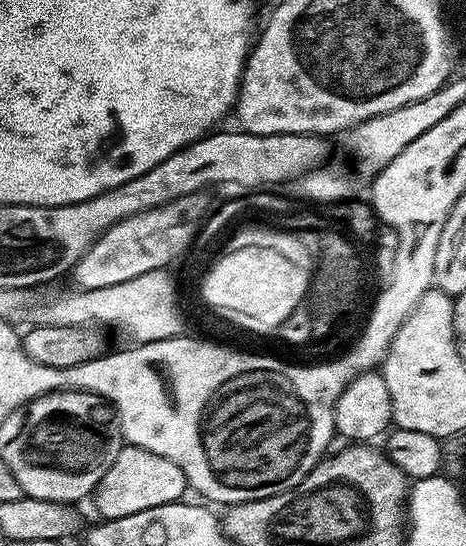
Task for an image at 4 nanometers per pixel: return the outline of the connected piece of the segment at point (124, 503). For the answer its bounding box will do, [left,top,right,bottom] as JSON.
[94,446,186,520]

